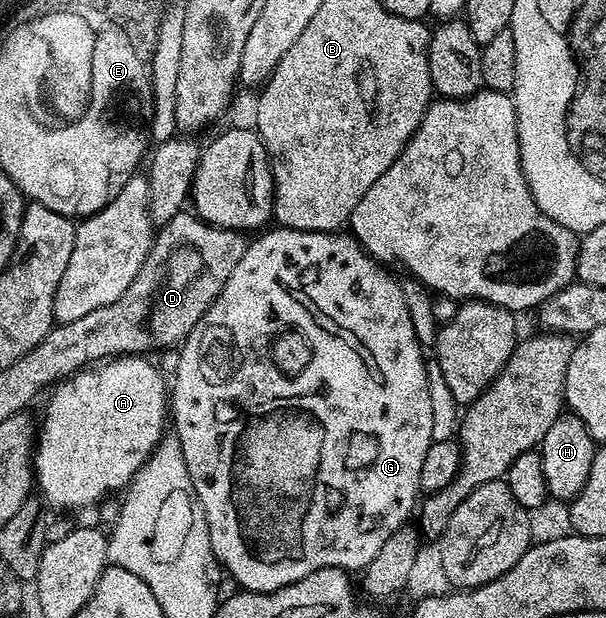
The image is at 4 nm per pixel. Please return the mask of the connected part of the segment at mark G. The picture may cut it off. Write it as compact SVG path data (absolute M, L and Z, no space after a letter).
M271 227L271 228L268 228L268 229L267 229L267 230L266 230L266 232L267 232L267 231L268 231L268 233L267 233L267 234L265 234L265 235L264 235L264 237L263 237L263 238L261 238L261 239L260 239L260 241L254 241L254 240L252 240L252 241L251 241L251 242L250 242L250 244L248 244L248 247L247 247L247 249L246 249L246 251L244 251L244 253L243 253L243 254L242 254L242 255L241 255L241 259L240 259L240 260L238 260L238 262L237 262L237 265L236 265L236 267L234 267L234 269L233 269L233 271L232 271L232 274L231 274L231 275L229 275L229 277L228 277L228 278L227 278L227 280L225 280L225 283L224 283L224 287L223 287L223 288L221 288L221 291L220 291L220 294L219 294L219 295L217 295L217 297L216 297L216 299L215 299L215 301L214 301L214 302L213 302L213 303L212 303L212 305L211 305L211 306L210 306L210 307L209 307L209 309L208 309L208 310L207 310L207 311L205 311L205 313L204 313L204 317L203 317L203 318L202 318L202 319L200 319L200 321L199 321L199 322L198 322L198 323L196 323L196 326L195 326L195 327L193 327L193 329L192 329L192 331L191 331L191 333L190 333L190 334L188 334L188 336L187 336L187 337L186 337L186 338L184 338L184 339L183 339L183 340L182 340L182 342L181 342L181 348L180 348L180 349L179 349L179 350L181 350L181 349L183 349L183 350L181 350L181 351L180 351L180 353L179 353L179 366L177 366L177 367L176 367L176 369L175 369L175 385L174 385L174 381L173 381L173 388L172 388L172 389L171 389L171 390L170 390L170 393L169 393L169 405L170 405L170 408L171 408L171 409L172 409L172 410L173 410L173 433L174 433L174 436L176 436L176 437L178 437L178 439L179 439L179 442L180 442L180 443L181 443L181 451L182 451L182 452L183 452L183 454L184 454L184 455L185 455L185 467L186 467L186 468L187 468L187 470L188 470L188 471L189 471L189 479L190 479L190 480L191 480L191 482L192 482L192 483L193 483L193 487L194 487L194 488L195 488L195 497L196 497L196 498L197 498L197 499L198 499L198 501L199 501L199 506L200 506L200 507L202 507L202 509L203 509L203 510L204 510L204 511L205 511L205 523L209 523L209 543L213 543L213 555L214 555L214 556L215 556L215 557L216 557L216 558L217 558L217 560L219 560L219 564L220 564L220 566L222 566L222 568L223 568L223 569L224 569L224 570L225 570L225 573L226 573L226 576L227 576L227 573L228 573L228 575L229 575L229 576L231 576L231 577L232 577L232 579L233 579L233 580L235 580L235 581L236 581L236 583L237 583L237 584L239 584L239 585L236 585L236 586L238 586L238 588L239 588L239 589L240 589L240 590L243 590L243 591L246 591L246 592L249 592L249 593L268 593L268 592L269 592L269 591L277 591L277 590L278 590L278 589L280 589L280 588L281 588L281 587L285 587L285 586L286 586L286 585L288 585L288 584L289 584L289 583L297 583L297 579L305 579L305 575L313 575L313 571L317 571L317 570L318 570L318 569L345 569L345 570L348 570L348 571L354 571L354 569L356 569L356 571L362 571L362 570L364 570L364 569L366 569L366 567L367 567L367 565L368 565L368 564L369 564L369 563L373 563L373 559L377 559L377 551L381 551L381 547L382 547L382 546L383 546L383 544L385 544L385 539L389 539L389 535L393 535L393 531L397 531L397 530L398 530L398 529L399 529L399 528L400 528L400 527L402 527L402 526L403 526L403 525L406 525L406 524L408 524L408 521L409 521L409 518L407 518L407 516L409 516L409 515L410 515L410 513L411 513L411 516L412 516L412 513L413 513L413 510L414 510L414 509L415 509L415 508L416 508L416 505L417 505L417 498L418 498L418 497L419 497L419 496L420 496L420 493L421 493L421 490L420 490L420 487L419 487L419 480L420 480L420 479L421 479L421 462L423 462L423 460L424 460L424 459L425 459L425 451L429 451L429 447L430 447L430 446L431 446L431 442L432 442L432 439L431 439L431 436L432 436L432 435L433 435L433 407L432 407L432 405L431 405L431 402L430 402L430 400L429 400L429 383L428 383L428 382L427 382L427 367L428 367L428 362L427 362L427 361L426 361L426 360L424 360L424 361L423 361L423 353L425 353L425 349L424 349L424 346L422 346L422 345L420 345L420 344L419 344L419 340L418 340L418 339L417 339L417 335L416 335L416 334L415 334L415 332L414 332L414 331L413 331L413 323L412 323L412 322L411 322L411 320L410 320L410 319L409 319L409 307L405 307L405 295L404 295L404 294L403 294L403 287L402 287L402 284L400 284L400 282L399 282L399 281L398 281L398 280L397 280L397 281L396 281L396 282L395 282L395 277L394 277L394 275L393 275L393 274L391 274L391 273L386 273L386 271L385 271L385 270L383 270L383 269L386 269L386 268L384 268L384 266L383 266L383 265L382 265L382 264L380 264L380 262L378 262L378 261L376 261L376 260L375 260L375 258L373 258L373 257L371 257L371 256L369 256L369 255L368 255L368 254L367 254L367 253L366 253L366 252L365 252L365 250L363 250L363 247L362 247L362 245L360 245L360 244L359 244L359 242L358 242L358 241L356 241L356 240L355 240L355 238L354 238L354 237L352 237L352 236L350 236L350 235L348 235L348 234L347 234L347 233L346 233L346 232L343 232L343 231L336 231L336 232L333 232L333 233L314 233L314 232L313 232L313 231L301 231L301 230L300 230L300 229L285 229L285 228L282 228L282 227Z

